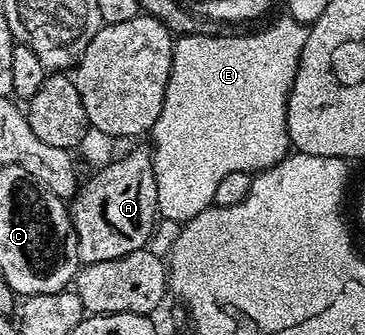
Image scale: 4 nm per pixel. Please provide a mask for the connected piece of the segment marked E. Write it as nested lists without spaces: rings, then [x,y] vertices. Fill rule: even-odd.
[[[283,17],[275,21],[271,27],[255,30],[253,35],[236,37],[235,35],[183,35],[174,44],[174,56],[172,57],[172,69],[168,77],[168,89],[164,93],[164,105],[160,109],[160,117],[156,117],[152,128],[154,135],[154,147],[152,154],[154,157],[154,172],[156,173],[156,193],[158,194],[158,213],[164,220],[171,219],[175,225],[181,225],[186,220],[196,217],[204,208],[211,206],[215,202],[214,194],[218,191],[218,186],[229,177],[233,171],[250,171],[257,173],[267,171],[272,165],[276,165],[281,159],[286,158],[291,150],[292,144],[290,134],[286,128],[286,110],[290,100],[290,90],[296,77],[296,69],[300,61],[300,53],[304,49],[306,40],[307,24],[298,23],[295,19]]]

